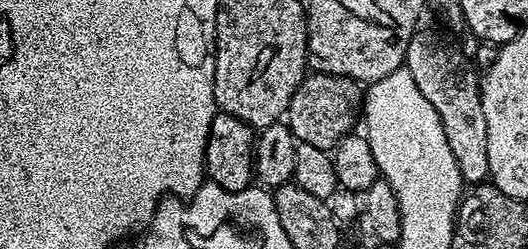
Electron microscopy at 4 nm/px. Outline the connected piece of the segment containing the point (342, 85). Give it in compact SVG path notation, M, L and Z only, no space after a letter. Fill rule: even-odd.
M311 72L303 77L300 87L296 87L296 91L290 100L290 105L286 108L284 121L289 126L296 142L312 143L312 147L320 147L330 151L334 149L342 137L345 137L346 134L349 134L355 128L353 125L357 121L359 124L360 110L363 108L363 105L364 93L360 88L359 82L354 81L351 77L337 77L327 73Z

